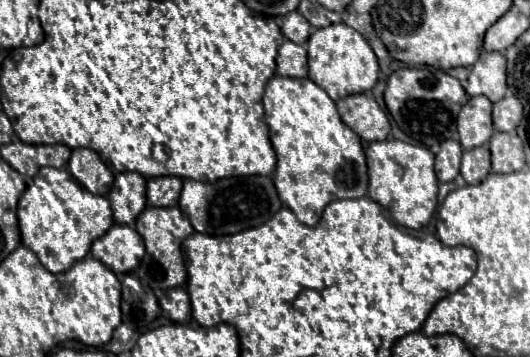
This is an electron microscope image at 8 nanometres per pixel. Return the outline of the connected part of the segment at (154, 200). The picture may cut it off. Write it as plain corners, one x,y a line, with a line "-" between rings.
164,176
150,178
146,184
146,200
150,206
174,206
178,202
178,194
182,190
182,180

